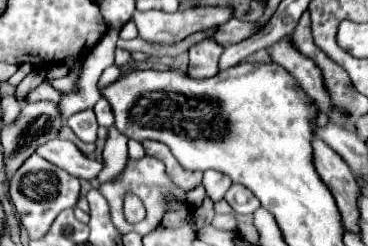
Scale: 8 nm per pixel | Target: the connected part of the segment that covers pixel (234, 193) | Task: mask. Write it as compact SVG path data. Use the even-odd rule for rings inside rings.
M232 185L224 195L224 199L240 215L250 215L260 207L260 201L244 185Z

